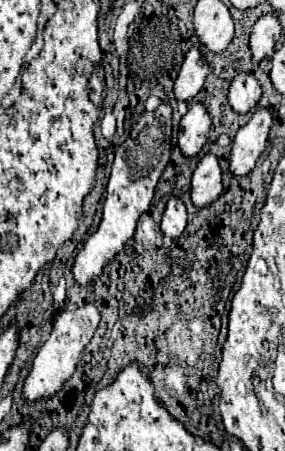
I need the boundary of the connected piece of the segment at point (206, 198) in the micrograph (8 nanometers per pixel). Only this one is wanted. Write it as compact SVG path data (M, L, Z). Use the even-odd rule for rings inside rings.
M207 153L197 169L193 171L191 179L191 203L195 209L205 209L213 201L219 199L223 187L221 187L221 169L215 155Z

